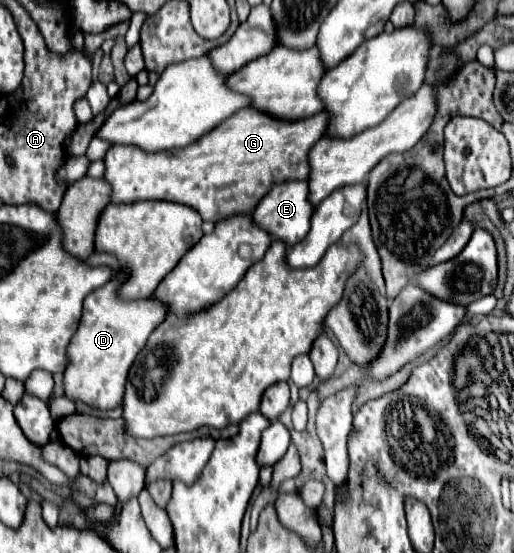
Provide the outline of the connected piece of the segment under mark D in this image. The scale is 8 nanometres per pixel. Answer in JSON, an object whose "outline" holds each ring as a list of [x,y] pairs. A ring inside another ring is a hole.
{"outline":[[[122,273],[96,289],[84,301],[82,323],[68,345],[68,365],[64,369],[64,395],[74,403],[84,403],[88,407],[110,411],[122,405],[124,385],[128,369],[136,355],[146,345],[150,333],[164,321],[166,307],[154,299],[140,301],[120,301],[116,291],[122,281]]]}

